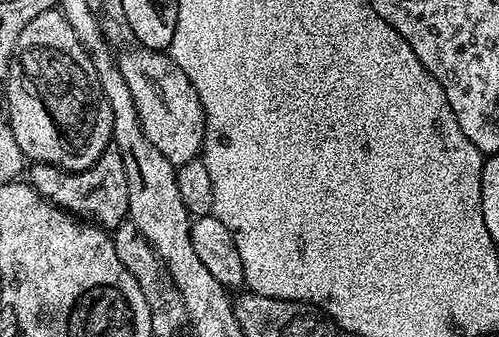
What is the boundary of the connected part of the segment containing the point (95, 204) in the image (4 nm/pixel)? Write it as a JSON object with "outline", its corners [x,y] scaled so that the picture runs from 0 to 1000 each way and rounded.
{"outline":[[[224,430],[204,454],[194,484],[164,507],[128,507],[124,496],[110,490],[60,481],[54,496],[54,540],[96,602],[108,602],[140,638],[152,638],[156,650],[204,680],[228,680],[259,650],[246,466]]]}

